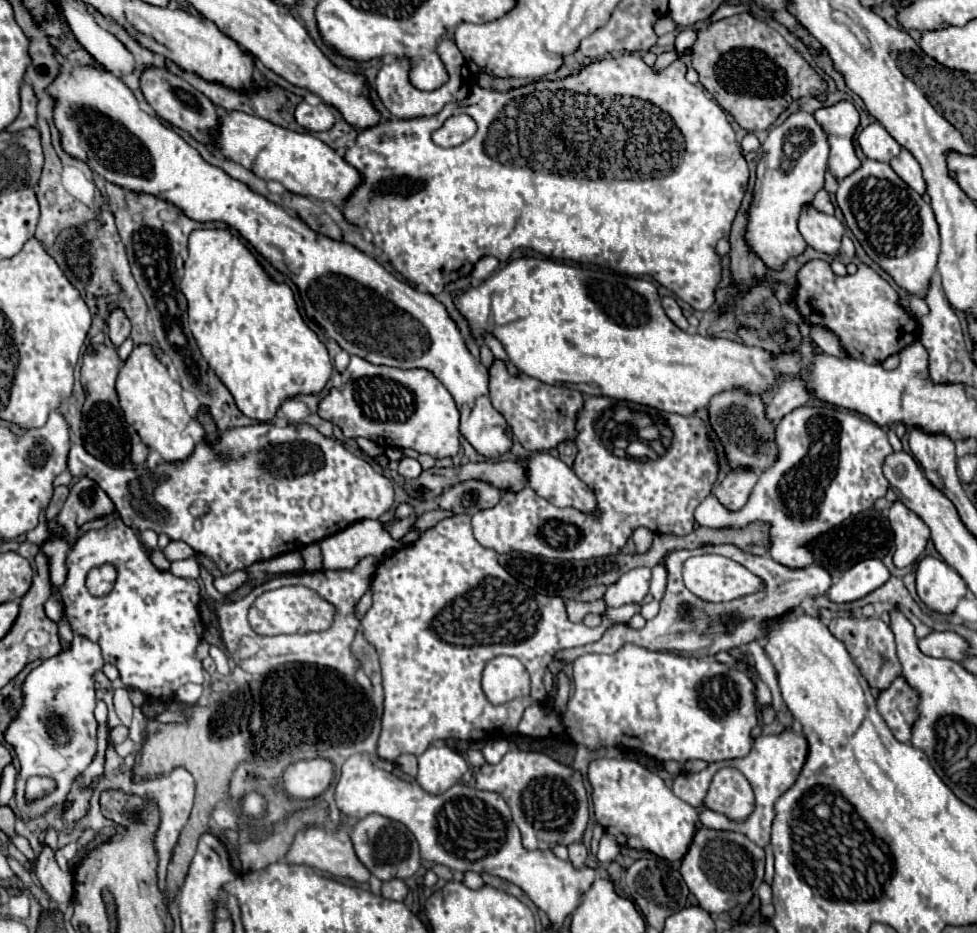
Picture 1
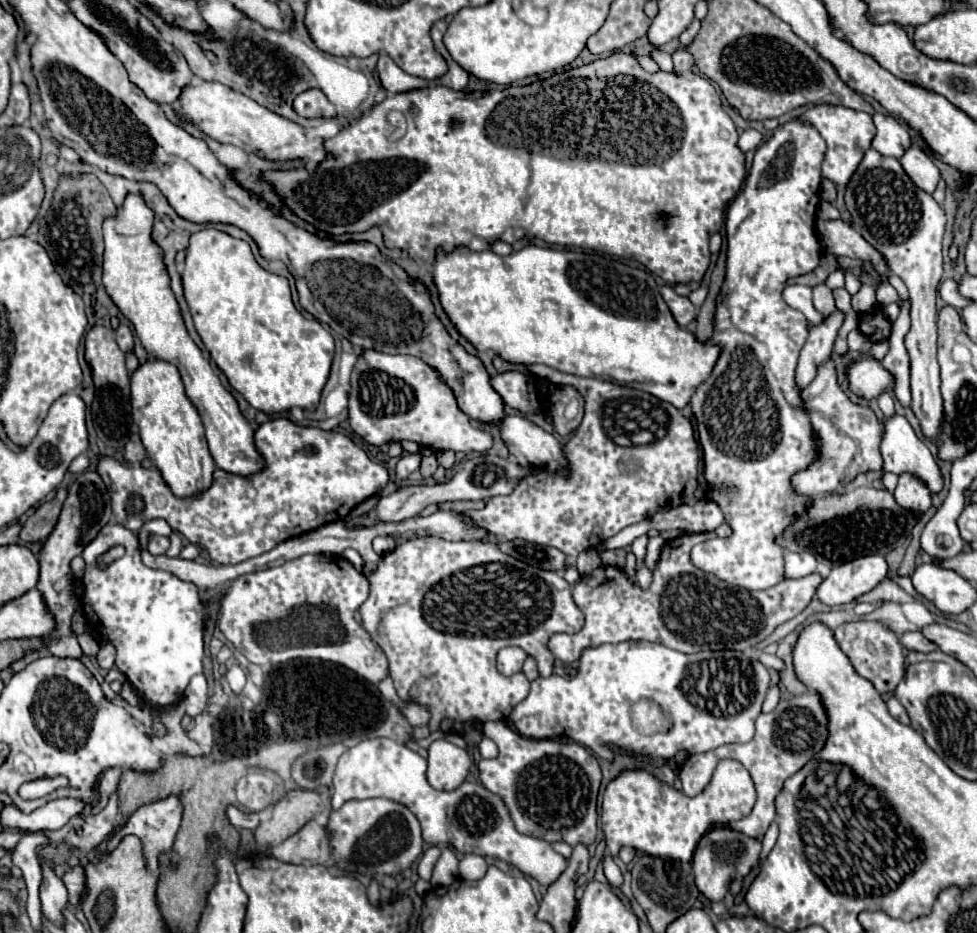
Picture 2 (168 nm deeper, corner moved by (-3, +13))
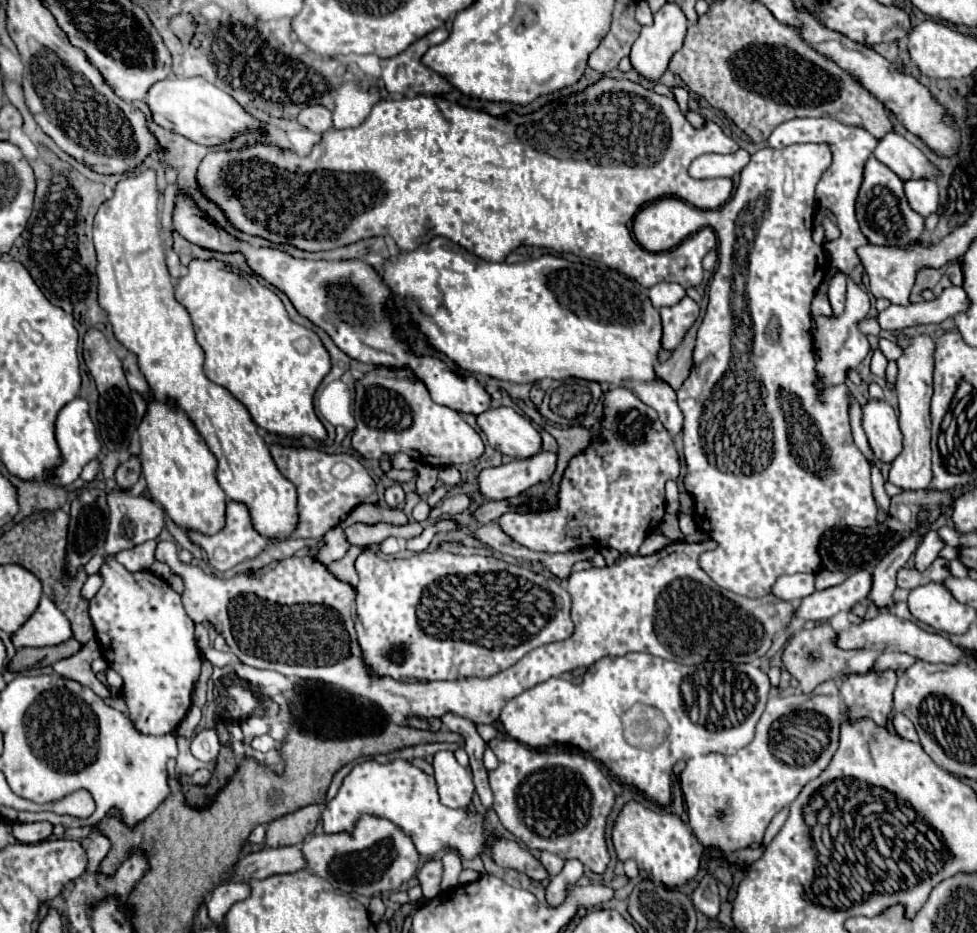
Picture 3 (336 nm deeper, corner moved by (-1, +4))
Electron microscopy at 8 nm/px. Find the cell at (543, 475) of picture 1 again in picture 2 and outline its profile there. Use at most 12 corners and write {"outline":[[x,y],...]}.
{"outline":[[519,412],[497,426],[521,466],[561,470],[559,440]]}

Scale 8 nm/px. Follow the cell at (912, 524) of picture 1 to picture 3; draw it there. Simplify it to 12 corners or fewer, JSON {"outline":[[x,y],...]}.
{"outline":[[901,337],[897,359],[903,451],[889,483],[931,483],[933,339]]}

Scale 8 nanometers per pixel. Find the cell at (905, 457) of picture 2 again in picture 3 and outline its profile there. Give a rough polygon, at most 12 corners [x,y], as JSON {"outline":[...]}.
{"outline":[[869,399],[863,429],[877,461],[893,463],[903,433],[889,403]]}

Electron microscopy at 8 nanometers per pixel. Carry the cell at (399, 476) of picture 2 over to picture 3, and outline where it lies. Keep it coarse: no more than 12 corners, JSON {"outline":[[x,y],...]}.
{"outline":[[393,483],[385,491],[389,507],[399,507],[405,501],[401,483]]}

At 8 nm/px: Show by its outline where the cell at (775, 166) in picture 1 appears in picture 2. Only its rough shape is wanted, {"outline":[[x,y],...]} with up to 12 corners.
{"outline":[[799,120],[727,206],[727,266],[689,402],[729,538],[697,568],[783,580],[775,540],[817,458],[795,382],[821,258],[825,150]]}

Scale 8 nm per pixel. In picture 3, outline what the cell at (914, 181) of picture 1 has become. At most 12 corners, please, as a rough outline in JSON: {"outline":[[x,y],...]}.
{"outline":[[907,179],[905,195],[913,211],[937,211],[935,179]]}

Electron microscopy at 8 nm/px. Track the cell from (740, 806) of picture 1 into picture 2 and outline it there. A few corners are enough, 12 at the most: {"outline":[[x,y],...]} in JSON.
{"outline":[[721,760],[695,798],[645,770],[605,790],[613,856],[691,862],[703,834],[751,814],[753,780]]}

